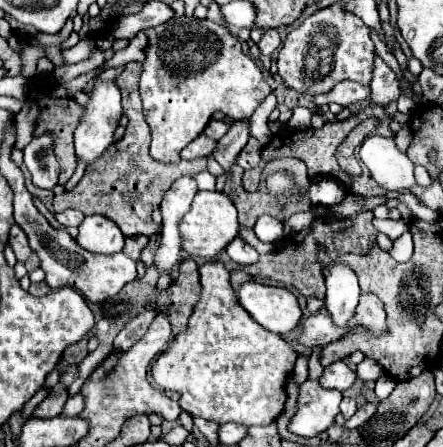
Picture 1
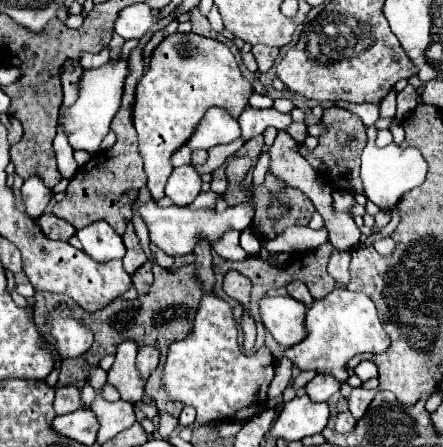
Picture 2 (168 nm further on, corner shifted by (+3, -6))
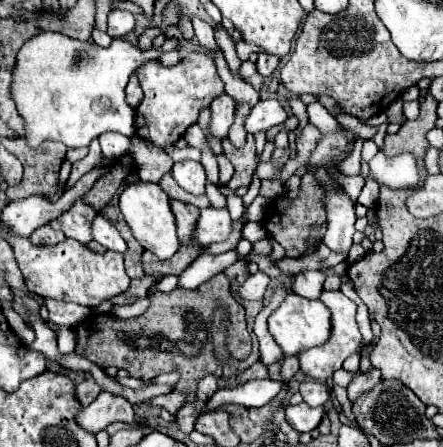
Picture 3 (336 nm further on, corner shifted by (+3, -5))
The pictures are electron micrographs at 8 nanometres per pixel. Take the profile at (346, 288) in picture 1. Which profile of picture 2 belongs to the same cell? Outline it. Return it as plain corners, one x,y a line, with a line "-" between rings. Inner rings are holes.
336,250
328,262
328,274
334,278
334,282
340,282
344,286
348,286
350,280
350,272
348,272
348,264
350,264
350,252
342,252

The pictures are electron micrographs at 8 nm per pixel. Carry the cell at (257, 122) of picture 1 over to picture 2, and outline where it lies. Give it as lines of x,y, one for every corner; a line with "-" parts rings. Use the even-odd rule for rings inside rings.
252,94
249,104
254,110
266,110
266,108
272,108
272,98
266,94

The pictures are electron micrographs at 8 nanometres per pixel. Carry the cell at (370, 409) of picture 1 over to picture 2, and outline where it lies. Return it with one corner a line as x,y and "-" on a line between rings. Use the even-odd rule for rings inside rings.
354,388
354,390
352,390
348,404
350,404
350,412
352,412
352,416
354,416
356,420
360,420
360,418
364,416
364,412
366,412
368,404
372,402
374,394
376,394
374,390
364,390
364,388

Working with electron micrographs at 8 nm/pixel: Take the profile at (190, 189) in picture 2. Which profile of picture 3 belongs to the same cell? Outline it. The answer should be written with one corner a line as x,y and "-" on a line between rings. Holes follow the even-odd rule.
180,161
180,163
174,163
172,177
176,179
176,183
184,191
188,191
192,195
204,195
206,173
204,173
204,167
198,161

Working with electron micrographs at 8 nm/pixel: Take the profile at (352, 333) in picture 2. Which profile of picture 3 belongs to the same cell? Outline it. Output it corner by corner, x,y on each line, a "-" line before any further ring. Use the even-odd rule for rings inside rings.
322,291
320,301
332,311
332,337
322,347
302,351
298,355
298,359
300,359
300,369
308,377
312,377
316,381
326,381
330,375
334,375
334,371
338,371
342,367
342,361
360,347
362,335
360,335
358,325
356,325
356,305
354,305
354,301
344,297
340,291

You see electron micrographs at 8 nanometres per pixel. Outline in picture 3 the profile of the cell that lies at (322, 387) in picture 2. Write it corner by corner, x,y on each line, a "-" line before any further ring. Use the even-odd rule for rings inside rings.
312,379
300,383
300,395
312,407
322,407
328,401
328,389
326,389
326,385
320,383
320,381
312,381

